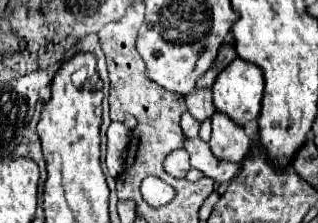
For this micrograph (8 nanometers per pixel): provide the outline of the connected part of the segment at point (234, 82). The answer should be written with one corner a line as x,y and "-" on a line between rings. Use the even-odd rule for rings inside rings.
237,57
217,75
211,87
213,107
237,125
245,125
259,115
263,85
261,69

